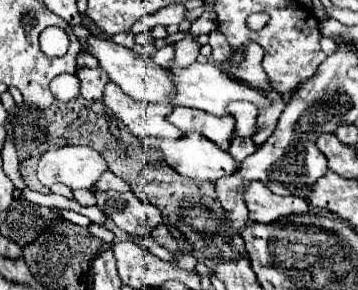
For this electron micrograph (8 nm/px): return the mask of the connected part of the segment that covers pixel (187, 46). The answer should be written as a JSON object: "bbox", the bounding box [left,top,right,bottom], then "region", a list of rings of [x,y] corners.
{"bbox":[174,36,200,66],"region":[[[186,36],[186,38],[182,38],[180,42],[174,44],[174,50],[176,50],[174,60],[180,66],[188,66],[188,64],[196,62],[196,58],[198,58],[198,52],[200,52],[198,38],[196,36]]]}

